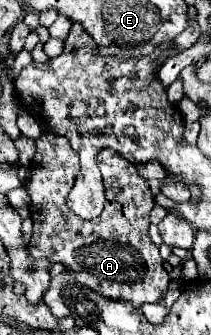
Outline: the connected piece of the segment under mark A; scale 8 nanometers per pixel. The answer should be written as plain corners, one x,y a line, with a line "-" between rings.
44,132
36,138
30,180
24,184
30,196
30,218
34,222
28,254
32,260
46,258
52,264
62,264
78,284
88,286
100,296
126,300
136,308
148,302
160,302
168,290
170,274
162,266
164,260
158,246
148,236
150,210
154,208
148,180
116,150
104,148
98,156
98,166
106,186
106,208
102,216
82,220
66,206
66,196
78,174
78,154
64,136

